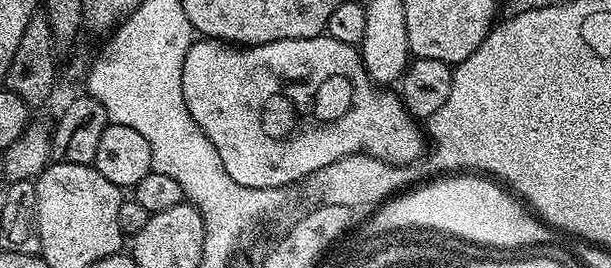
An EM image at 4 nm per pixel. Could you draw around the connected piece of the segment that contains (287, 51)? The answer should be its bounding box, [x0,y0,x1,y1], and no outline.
[182,36,427,189]

